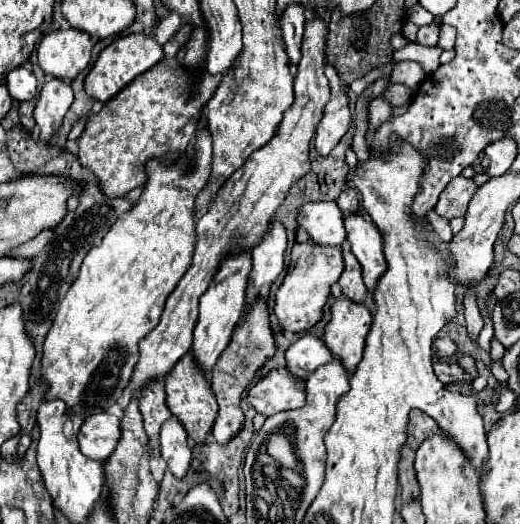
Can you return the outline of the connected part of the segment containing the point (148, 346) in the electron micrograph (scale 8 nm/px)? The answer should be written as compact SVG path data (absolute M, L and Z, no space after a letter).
M315 16L311 22L305 24L305 38L301 46L303 58L297 66L295 84L293 84L295 102L283 114L283 120L279 124L275 138L267 146L259 148L257 152L249 156L245 166L241 166L217 192L217 198L209 206L207 214L197 220L197 226L195 226L197 242L195 242L191 268L183 274L177 288L167 298L161 322L153 328L153 332L149 332L149 336L141 340L139 362L135 364L135 372L131 376L129 386L123 390L123 396L117 402L121 408L127 408L131 396L137 394L143 384L147 384L153 378L163 378L181 360L181 356L189 352L191 342L193 342L193 328L197 322L199 298L209 288L211 278L217 272L219 264L223 262L223 258L227 258L235 250L251 250L259 244L275 210L285 200L291 184L309 172L311 168L309 140L313 138L315 128L319 120L323 118L323 108L329 100L329 84L323 72L325 70L325 36L327 36L327 26L321 20L321 16Z

